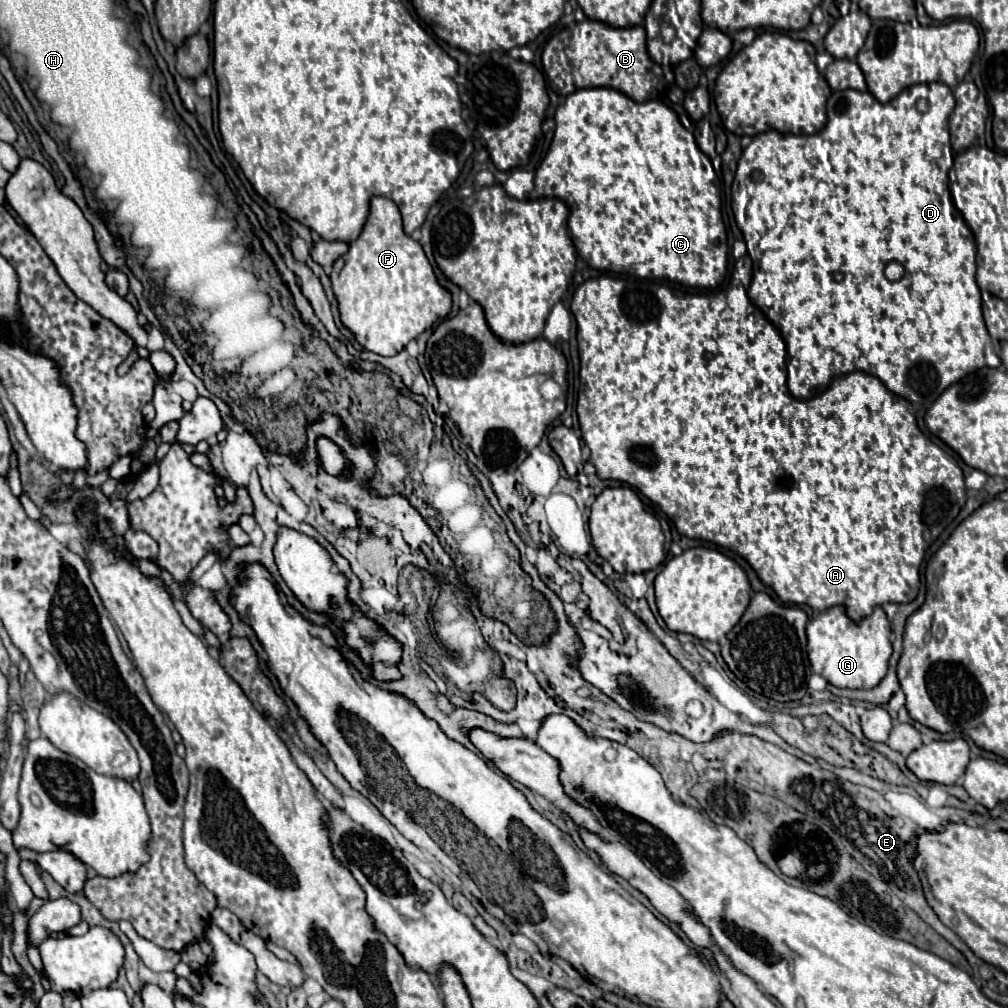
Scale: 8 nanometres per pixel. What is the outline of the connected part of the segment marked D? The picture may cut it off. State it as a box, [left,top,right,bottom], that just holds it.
[732,83,1001,407]

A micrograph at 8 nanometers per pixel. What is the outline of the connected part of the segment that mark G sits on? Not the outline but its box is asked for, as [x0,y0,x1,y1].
[807,605,891,689]

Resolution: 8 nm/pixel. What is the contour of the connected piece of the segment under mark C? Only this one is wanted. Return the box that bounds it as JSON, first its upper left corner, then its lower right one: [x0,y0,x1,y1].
[530,87,727,289]

